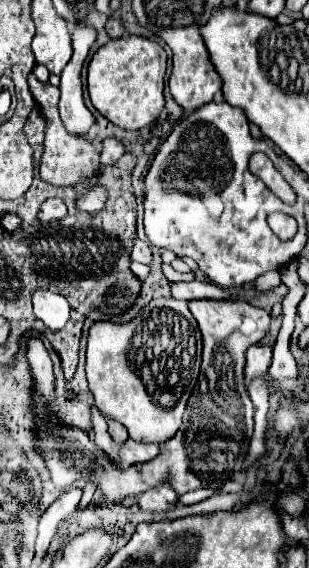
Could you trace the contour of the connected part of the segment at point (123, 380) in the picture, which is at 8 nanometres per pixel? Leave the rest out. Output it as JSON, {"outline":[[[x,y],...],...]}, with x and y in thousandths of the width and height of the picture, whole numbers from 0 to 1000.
{"outline":[[[434,562],[414,572],[382,572],[356,565],[324,565],[291,576],[285,586],[285,614],[278,614],[278,664],[285,681],[304,695],[304,710],[317,724],[362,741],[382,741],[408,752],[421,773],[447,780],[531,780],[570,766],[589,748],[589,727],[602,720],[595,702],[570,710],[570,717],[505,717],[492,702],[479,702],[479,688],[466,688],[466,674],[453,674],[453,660],[414,646],[414,604],[427,604],[427,583],[453,576],[453,562]]]}

